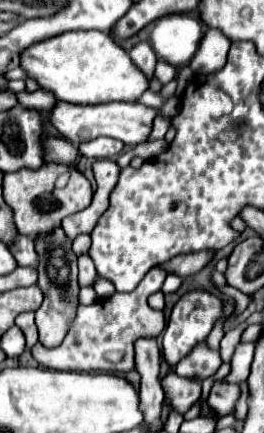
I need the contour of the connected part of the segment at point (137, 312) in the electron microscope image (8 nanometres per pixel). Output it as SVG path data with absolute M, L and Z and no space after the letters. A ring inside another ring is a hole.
M154 265L150 273L142 279L142 283L130 291L130 293L114 293L110 299L96 301L94 305L86 307L80 305L76 319L56 349L46 349L40 343L34 345L32 357L48 369L58 371L130 371L134 369L134 343L140 337L158 337L164 331L164 313L154 311L148 307L146 299L162 289L164 279L168 277L168 271L162 265Z

